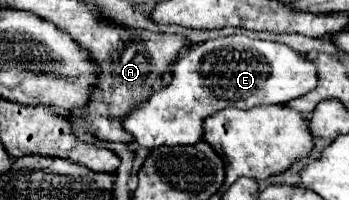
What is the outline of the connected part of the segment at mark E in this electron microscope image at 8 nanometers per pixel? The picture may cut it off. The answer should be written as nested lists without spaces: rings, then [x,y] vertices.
[[[247,35],[219,37],[187,49],[185,57],[177,63],[171,85],[153,91],[137,111],[123,119],[123,127],[143,147],[195,145],[203,139],[203,121],[221,109],[285,105],[287,101],[313,91],[313,87],[317,87],[317,67],[307,55],[301,55],[283,43]]]

